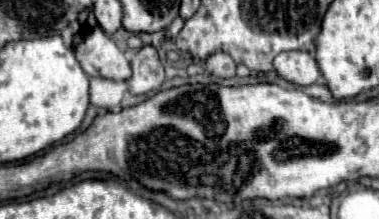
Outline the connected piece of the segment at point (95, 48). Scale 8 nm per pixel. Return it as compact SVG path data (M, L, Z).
M99 26L93 28L93 32L89 32L89 36L85 36L85 40L75 48L75 56L89 76L101 76L109 80L129 78L129 60Z

